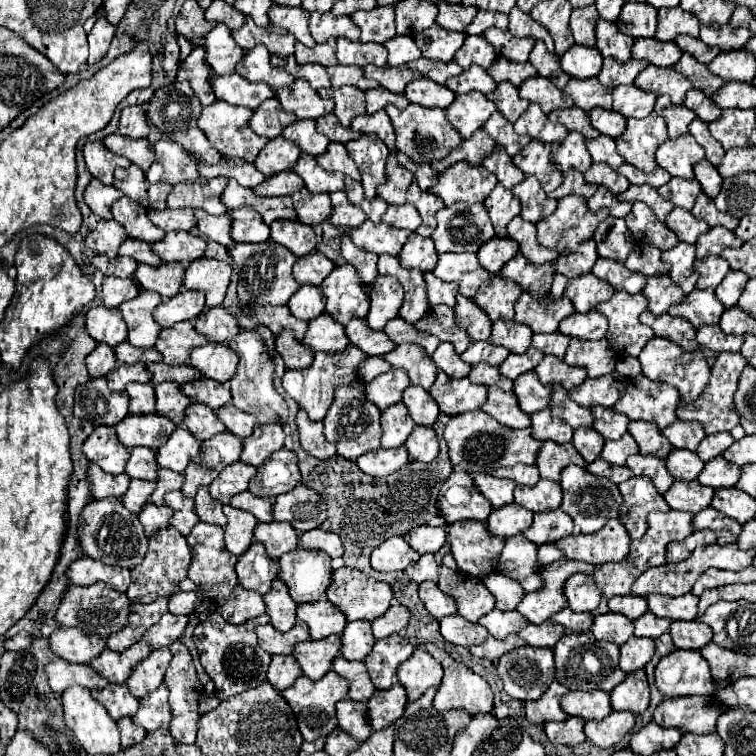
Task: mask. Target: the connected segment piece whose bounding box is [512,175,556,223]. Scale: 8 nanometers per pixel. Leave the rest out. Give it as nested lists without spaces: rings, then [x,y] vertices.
[[[526,175],[526,179],[522,183],[518,183],[512,193],[522,203],[520,215],[522,215],[524,221],[538,223],[556,209],[556,199],[548,199],[546,193],[542,191],[538,179],[534,179],[530,175]]]

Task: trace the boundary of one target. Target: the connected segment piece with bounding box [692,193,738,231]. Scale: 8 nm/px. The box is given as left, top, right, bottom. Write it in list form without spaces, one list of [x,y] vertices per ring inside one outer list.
[[[704,193],[698,195],[698,199],[696,199],[696,203],[694,203],[694,209],[692,209],[692,215],[694,215],[696,219],[706,221],[710,227],[720,225],[720,227],[726,227],[726,229],[730,229],[730,231],[734,231],[734,229],[738,227],[738,219],[736,219],[736,217],[730,217],[728,213],[718,211],[718,209],[714,207],[714,201],[712,201],[710,197],[706,197]]]

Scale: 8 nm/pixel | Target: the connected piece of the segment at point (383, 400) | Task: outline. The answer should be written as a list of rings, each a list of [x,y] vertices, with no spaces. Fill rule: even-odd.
[[[390,369],[388,373],[376,377],[366,385],[366,399],[374,405],[378,405],[380,411],[388,409],[390,405],[396,405],[402,401],[402,393],[408,387],[406,371],[400,369]]]

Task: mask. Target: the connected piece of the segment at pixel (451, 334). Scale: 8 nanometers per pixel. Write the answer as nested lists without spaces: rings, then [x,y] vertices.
[[[446,305],[430,307],[426,315],[414,325],[418,331],[430,333],[438,337],[440,341],[448,341],[454,345],[454,351],[460,355],[466,351],[470,339],[466,339],[466,333],[454,323],[454,311]]]

